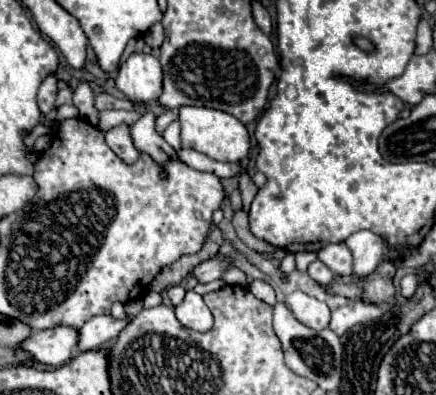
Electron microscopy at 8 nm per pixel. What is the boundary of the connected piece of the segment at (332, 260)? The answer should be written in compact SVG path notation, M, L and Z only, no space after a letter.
M344 242L328 244L318 252L318 258L334 272L334 274L352 274L352 252Z

